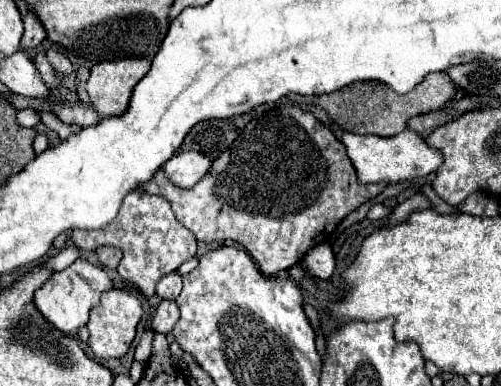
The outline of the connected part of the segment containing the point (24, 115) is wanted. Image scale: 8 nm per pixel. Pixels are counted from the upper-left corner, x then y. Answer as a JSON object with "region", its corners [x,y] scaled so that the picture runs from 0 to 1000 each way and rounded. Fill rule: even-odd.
{"region":[[[44,282],[34,293],[34,313],[46,329],[70,329],[74,319],[82,319],[82,288],[74,282]]]}

